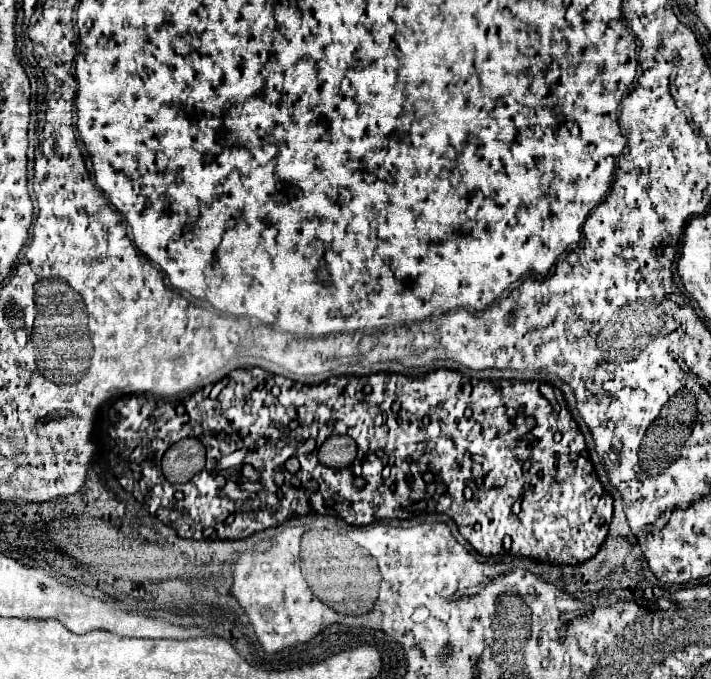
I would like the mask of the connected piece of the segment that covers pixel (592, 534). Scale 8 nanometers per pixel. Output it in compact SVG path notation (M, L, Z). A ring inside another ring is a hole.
M435 370L419 378L407 378L403 374L373 374L365 378L337 376L317 386L291 384L287 390L293 390L293 394L287 394L287 400L293 398L297 408L305 408L289 414L289 424L297 424L297 444L305 444L305 440L321 444L333 434L349 434L359 446L353 474L349 468L335 470L335 482L339 484L335 489L348 489L351 500L341 500L341 506L333 506L333 510L337 510L337 516L349 524L365 526L377 522L379 516L405 520L411 518L413 502L425 500L427 504L433 504L437 514L447 514L453 518L461 536L483 556L505 554L503 540L509 536L511 556L521 554L535 562L571 566L593 558L607 538L613 514L613 498L597 480L589 456L583 456L585 440L571 412L565 404L555 408L555 400L551 402L541 394L539 382L487 382L467 378L455 370ZM555 432L563 434L559 444L553 440ZM391 460L391 476L385 480L381 472ZM465 486L471 490L469 500L463 492ZM517 500L521 500L519 516L511 512L511 506Z

